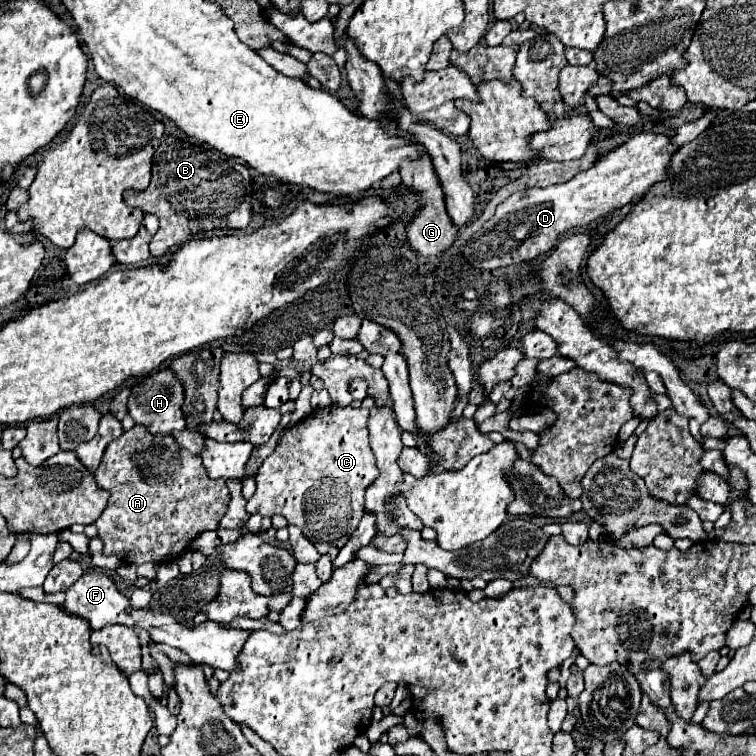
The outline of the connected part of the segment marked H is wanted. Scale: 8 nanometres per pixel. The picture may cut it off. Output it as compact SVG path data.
M168 368L156 370L152 376L146 376L142 382L132 386L132 394L128 398L128 414L150 434L172 434L174 430L184 430L184 416L180 414L182 396L184 394L180 384L176 378L172 378L172 374L168 374Z

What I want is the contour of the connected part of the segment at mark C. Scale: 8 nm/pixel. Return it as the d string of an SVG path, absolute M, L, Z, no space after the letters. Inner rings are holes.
M330 406L324 410L312 412L308 418L288 428L276 450L262 462L256 474L256 492L248 500L246 510L250 514L274 516L282 514L290 524L296 524L304 536L316 546L320 554L328 554L332 560L340 552L340 546L352 536L362 514L364 514L364 492L376 480L378 466L368 442L368 410L364 408L340 408Z

